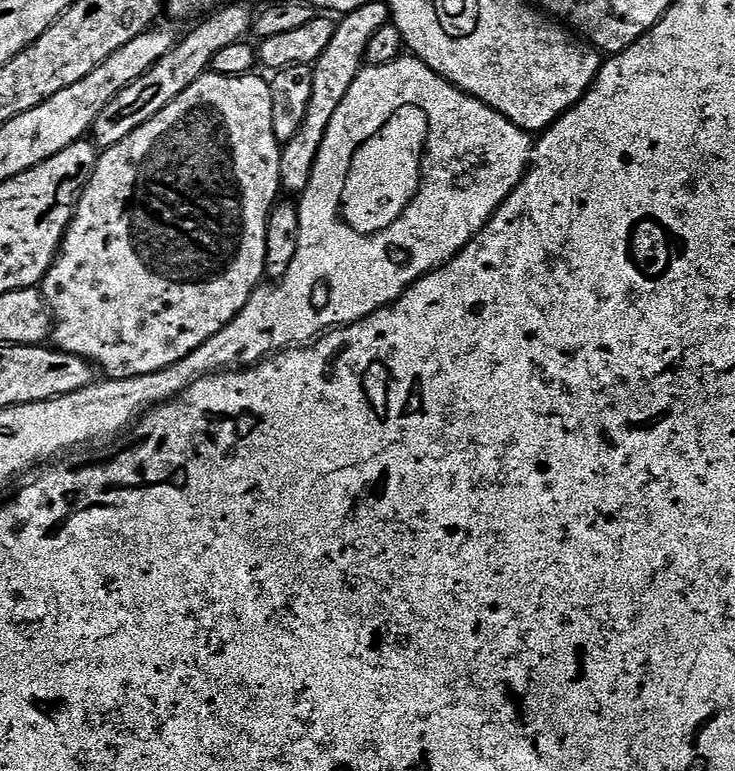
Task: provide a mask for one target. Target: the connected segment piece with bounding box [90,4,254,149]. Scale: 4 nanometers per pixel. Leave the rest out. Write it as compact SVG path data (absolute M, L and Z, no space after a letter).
M234 4L230 8L222 6L200 23L195 25L197 28L185 40L183 37L173 46L166 58L162 58L150 70L146 70L142 78L130 82L130 86L126 86L122 94L115 96L106 106L106 110L102 110L102 114L98 114L98 118L92 124L90 136L101 149L122 142L122 138L134 134L138 126L150 122L154 114L166 110L166 106L170 106L170 102L174 102L178 94L182 94L182 90L189 88L199 76L209 71L214 54L218 54L218 50L226 50L226 46L241 43L247 37L244 35L253 31L254 12L244 4Z

